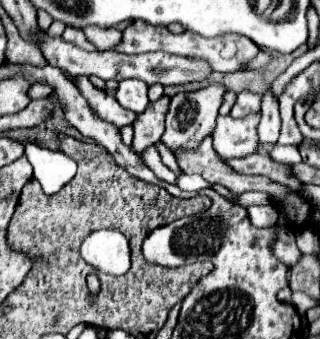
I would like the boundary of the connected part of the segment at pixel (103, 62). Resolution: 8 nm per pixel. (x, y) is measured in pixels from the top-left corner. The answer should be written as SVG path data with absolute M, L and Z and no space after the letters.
M40 32L40 40L42 40L42 54L48 60L48 64L58 66L62 70L68 70L72 76L100 76L102 80L124 80L124 78L138 78L144 80L148 86L150 84L186 84L186 82L194 82L194 80L202 80L210 74L210 66L204 60L192 60L192 58L184 58L184 56L174 56L168 52L150 52L150 54L138 54L138 56L130 56L130 54L118 54L114 50L108 52L86 52L80 50L68 42L64 42L62 38L48 38L46 32Z

